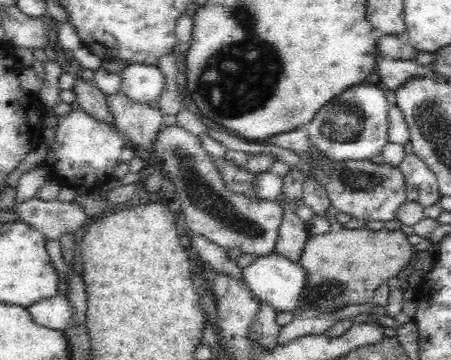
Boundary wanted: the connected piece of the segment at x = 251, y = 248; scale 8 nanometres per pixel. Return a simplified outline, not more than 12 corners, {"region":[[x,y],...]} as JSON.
{"region":[[163,125],[147,165],[163,165],[184,222],[224,250],[274,251],[280,203],[228,190],[217,160]]}

